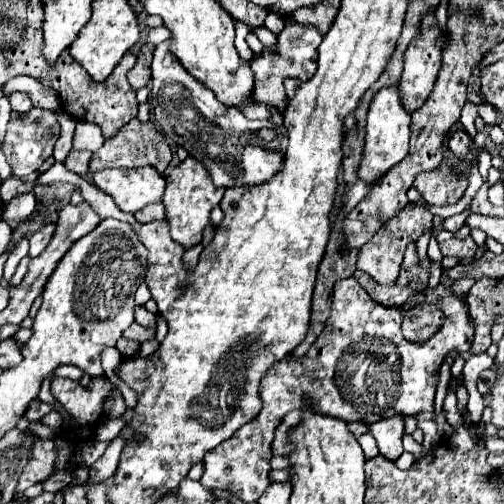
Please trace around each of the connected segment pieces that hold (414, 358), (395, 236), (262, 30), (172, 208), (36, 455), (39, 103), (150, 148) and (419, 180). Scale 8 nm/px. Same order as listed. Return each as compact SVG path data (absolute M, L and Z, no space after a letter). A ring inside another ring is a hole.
M355 279L337 281L335 291L333 291L333 309L331 309L331 317L325 323L325 329L315 339L315 343L305 353L305 357L289 355L281 361L275 361L273 367L269 367L269 371L261 379L261 389L259 389L261 399L263 399L263 409L259 411L259 415L253 421L239 427L233 433L233 437L229 437L229 441L223 441L221 445L217 445L217 449L209 451L203 457L205 471L203 471L203 477L199 479L201 485L207 485L207 489L227 489L243 501L257 501L271 483L267 475L271 471L269 459L271 459L273 431L289 411L299 409L301 395L309 395L313 409L325 415L339 417L345 421L361 421L365 425L385 419L385 417L393 417L397 413L417 415L419 411L433 411L433 395L435 395L435 387L439 381L435 375L437 367L443 363L445 355L451 349L469 351L471 345L473 345L473 327L469 325L469 319L467 319L467 307L461 303L457 295L453 295L443 285L439 285L437 289L427 287L419 297L409 299L407 305L385 307L373 301ZM422 301L439 306L445 313L445 323L431 339L423 343L405 341L401 333L401 321L413 305L422 303Z
M407 203L393 219L389 219L389 223L385 223L385 227L381 227L371 241L367 241L361 249L359 249L359 259L357 259L357 267L365 273L369 273L377 283L383 285L391 285L397 275L399 275L399 267L403 261L403 253L407 249L409 243L417 243L417 239L431 229L431 213L425 205L421 203Z
M253 27L253 31L255 31L257 39L259 39L263 45L267 45L267 47L273 47L273 45L275 45L277 35L275 35L275 33L271 33L267 27Z
M197 159L181 161L167 177L167 189L163 195L163 203L167 209L167 221L171 227L171 237L185 247L193 247L203 239L203 229L211 221L211 209L219 205L223 199L225 187L215 187L209 171Z
M37 441L33 445L33 457L29 459L25 471L19 477L17 491L25 491L27 487L35 485L37 481L45 481L53 473L53 463L55 463L55 451L53 445L49 447L47 441Z
M21 75L21 77L13 77L11 81L7 81L5 89L3 89L3 95L13 93L13 91L25 91L31 97L35 107L45 107L45 109L59 109L61 107L61 101L59 101L57 93L53 89L43 87L33 77L23 77Z
M131 119L127 125L123 125L119 129L117 135L105 139L103 147L93 153L91 163L89 163L89 171L93 173L99 169L107 169L107 167L147 167L147 165L151 165L157 171L165 173L169 161L171 161L171 147L165 141L159 127L153 121L139 123L137 119Z
M441 163L429 173L419 173L415 177L417 191L423 193L423 199L431 205L451 205L461 199L467 189L467 177L457 175L449 165Z

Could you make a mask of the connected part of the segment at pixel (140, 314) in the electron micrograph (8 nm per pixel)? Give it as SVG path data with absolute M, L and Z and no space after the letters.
M136 306L134 313L135 322L147 329L157 329L157 315L145 309L144 306Z

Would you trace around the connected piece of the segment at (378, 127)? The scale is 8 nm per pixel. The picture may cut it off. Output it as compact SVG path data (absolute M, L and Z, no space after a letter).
M389 85L381 89L367 113L367 133L365 133L365 153L363 161L359 167L359 177L373 183L377 181L383 173L387 173L393 165L397 165L407 153L409 153L409 137L411 137L411 113L405 111L401 105L401 95L399 95L399 85Z

